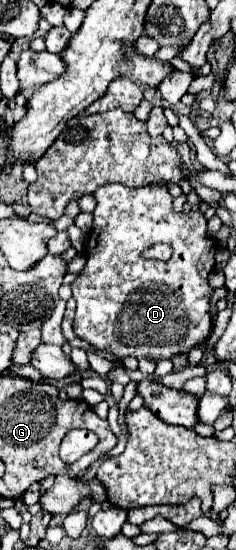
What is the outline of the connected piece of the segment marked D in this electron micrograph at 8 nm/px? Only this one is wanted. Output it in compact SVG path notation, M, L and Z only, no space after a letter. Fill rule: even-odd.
M119 183L113 185L103 185L95 191L95 197L97 197L97 207L93 211L93 229L87 237L87 265L85 269L81 271L79 279L71 285L73 289L73 299L77 301L77 311L75 311L75 321L73 321L73 331L77 333L77 337L89 341L95 349L99 351L111 351L113 355L117 355L119 359L125 359L127 355L135 355L137 359L153 359L153 361L159 361L159 359L171 359L175 357L177 353L187 353L191 351L193 345L201 343L207 339L209 331L211 331L211 309L209 309L209 299L211 299L211 293L213 289L209 287L207 283L207 277L209 273L213 271L215 267L215 253L219 249L219 245L209 239L205 235L205 229L207 229L207 221L203 217L201 211L197 209L191 209L187 213L175 213L173 207L171 207L171 201L173 197L169 195L167 187L159 187L159 185L145 185L145 187L139 187L139 189L129 189L129 187L121 187ZM151 243L169 243L173 247L173 257L169 261L153 261L153 259L143 259L143 251L151 247Z

